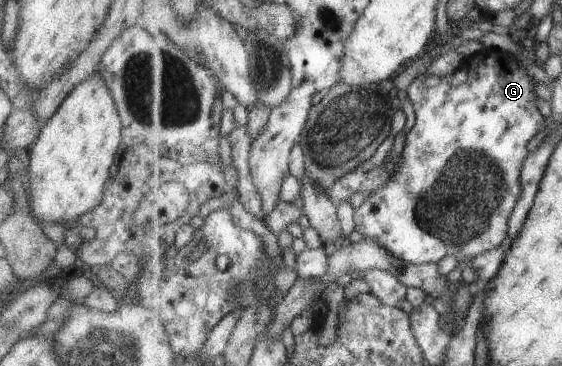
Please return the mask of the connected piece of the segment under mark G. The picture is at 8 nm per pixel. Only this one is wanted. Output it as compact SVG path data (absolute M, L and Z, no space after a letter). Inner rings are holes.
M489 47L470 55L462 60L461 64L447 75L420 75L416 77L408 90L416 121L410 132L406 135L403 148L403 161L399 164L397 171L393 174L385 187L379 188L368 194L364 202L355 210L355 228L365 237L378 239L384 248L387 248L396 258L406 262L423 265L428 263L438 264L444 256L453 255L462 259L467 253L473 256L498 248L508 236L509 222L520 197L523 195L523 168L527 158L528 142L542 130L544 116L538 108L538 96L534 94L535 80L530 72L516 58L516 55L496 47Z

